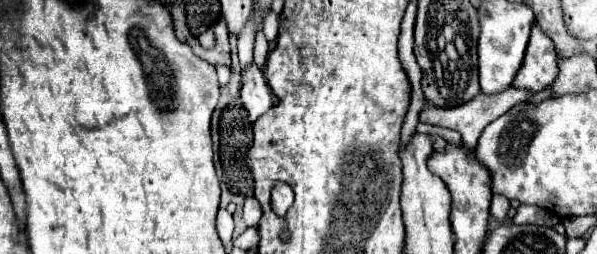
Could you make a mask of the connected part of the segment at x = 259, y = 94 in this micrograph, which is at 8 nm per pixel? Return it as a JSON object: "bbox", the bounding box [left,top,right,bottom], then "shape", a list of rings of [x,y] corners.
{"bbox":[242,65,274,123],"shape":[[[250,65],[244,73],[244,85],[242,85],[242,105],[248,111],[250,123],[256,123],[264,113],[268,113],[274,107],[274,95],[270,85],[266,83],[264,71],[260,71],[256,65]]]}

